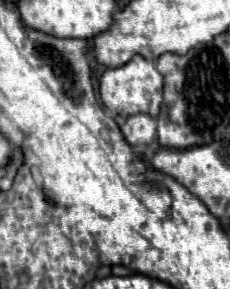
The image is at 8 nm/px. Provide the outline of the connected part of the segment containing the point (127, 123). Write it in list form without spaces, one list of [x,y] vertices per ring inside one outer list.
[[[137,114],[137,116],[129,116],[129,118],[117,116],[115,122],[119,124],[125,140],[131,146],[147,146],[157,136],[157,122],[147,114]]]

